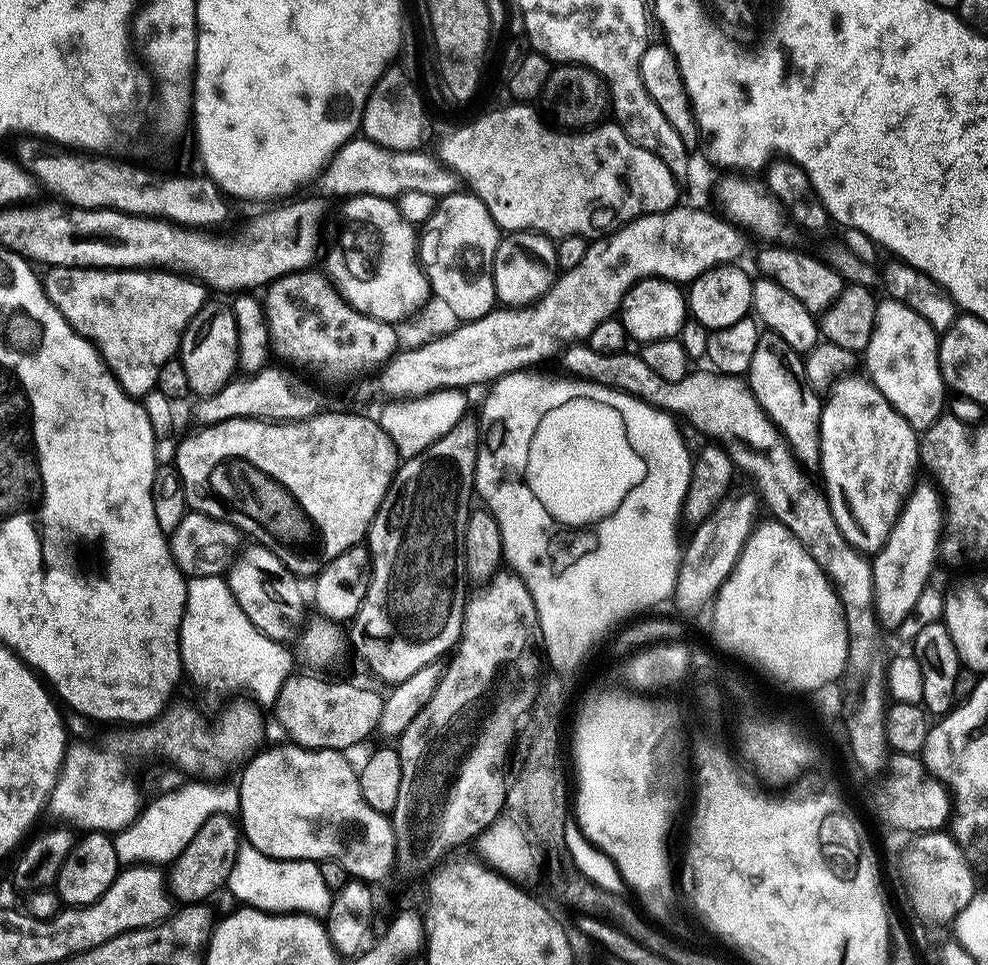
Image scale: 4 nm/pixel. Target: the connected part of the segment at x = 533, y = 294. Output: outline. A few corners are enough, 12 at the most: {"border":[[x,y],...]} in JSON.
{"border":[[532,232],[501,239],[496,299],[524,310],[558,279],[553,241]]}

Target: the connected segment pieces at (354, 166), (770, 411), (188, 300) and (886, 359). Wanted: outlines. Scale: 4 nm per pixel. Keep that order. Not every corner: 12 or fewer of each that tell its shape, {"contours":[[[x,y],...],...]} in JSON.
{"contours":[[[353,138],[319,173],[323,195],[437,198],[458,178],[422,150]],[[761,335],[746,374],[805,469],[820,467],[821,393],[804,356]],[[49,267],[44,293],[143,398],[209,299],[176,270]],[[881,299],[862,350],[874,386],[922,434],[946,412],[938,333]]]}

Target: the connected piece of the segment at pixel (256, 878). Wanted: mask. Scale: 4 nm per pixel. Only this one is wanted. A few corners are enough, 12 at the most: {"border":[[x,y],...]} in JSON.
{"border":[[241,847],[227,891],[269,914],[324,918],[315,860]]}

